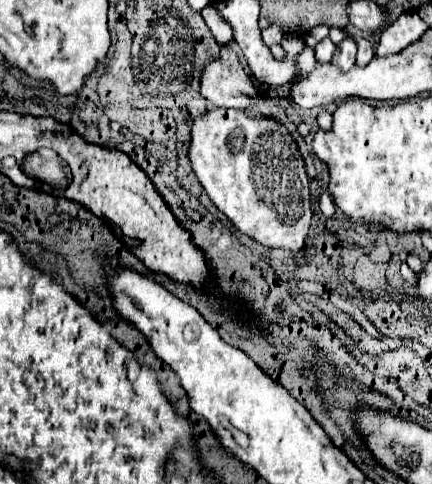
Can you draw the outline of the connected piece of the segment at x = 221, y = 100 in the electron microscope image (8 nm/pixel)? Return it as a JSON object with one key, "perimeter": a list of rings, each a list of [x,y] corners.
{"perimeter":[[[222,46],[220,58],[216,58],[214,62],[210,62],[210,64],[204,68],[200,92],[202,92],[202,96],[204,96],[212,106],[220,106],[220,108],[238,108],[238,110],[244,110],[244,108],[250,108],[250,106],[254,106],[254,104],[266,102],[273,102],[280,109],[285,109],[287,106],[292,105],[292,102],[289,101],[291,100],[289,97],[271,98],[258,92],[258,88],[254,86],[254,82],[252,82],[252,78],[248,76],[248,72],[242,68],[238,54],[234,52],[230,46]]]}

